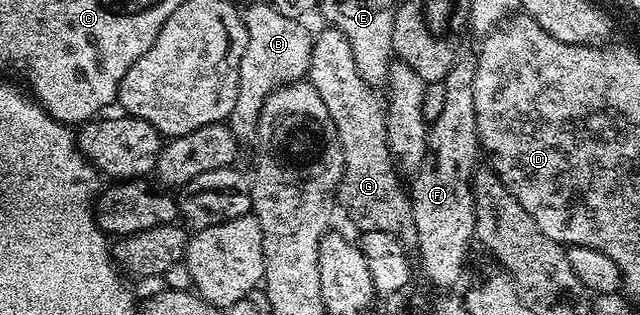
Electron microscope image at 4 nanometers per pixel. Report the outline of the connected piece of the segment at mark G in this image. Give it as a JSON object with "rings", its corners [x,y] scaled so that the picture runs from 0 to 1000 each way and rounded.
{"rings":[[[508,89],[502,111],[497,105],[491,117],[480,248],[498,292],[505,330],[511,330],[536,470],[539,530],[530,594],[530,654],[545,676],[559,733],[591,730],[628,762],[650,759],[642,616],[634,594],[633,603],[627,594],[628,556],[608,479],[603,352],[583,302],[588,298],[584,276],[561,241],[548,140],[542,140],[530,98]]]}

